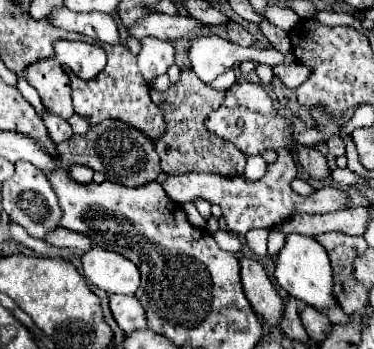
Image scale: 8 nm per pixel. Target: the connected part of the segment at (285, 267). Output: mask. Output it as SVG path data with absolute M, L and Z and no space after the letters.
M288 235L286 237L286 245L284 249L278 253L276 257L276 281L278 285L294 299L300 299L304 303L308 303L310 307L326 313L326 309L338 305L332 293L332 285L334 285L334 277L332 277L332 265L328 259L326 249L310 235Z

